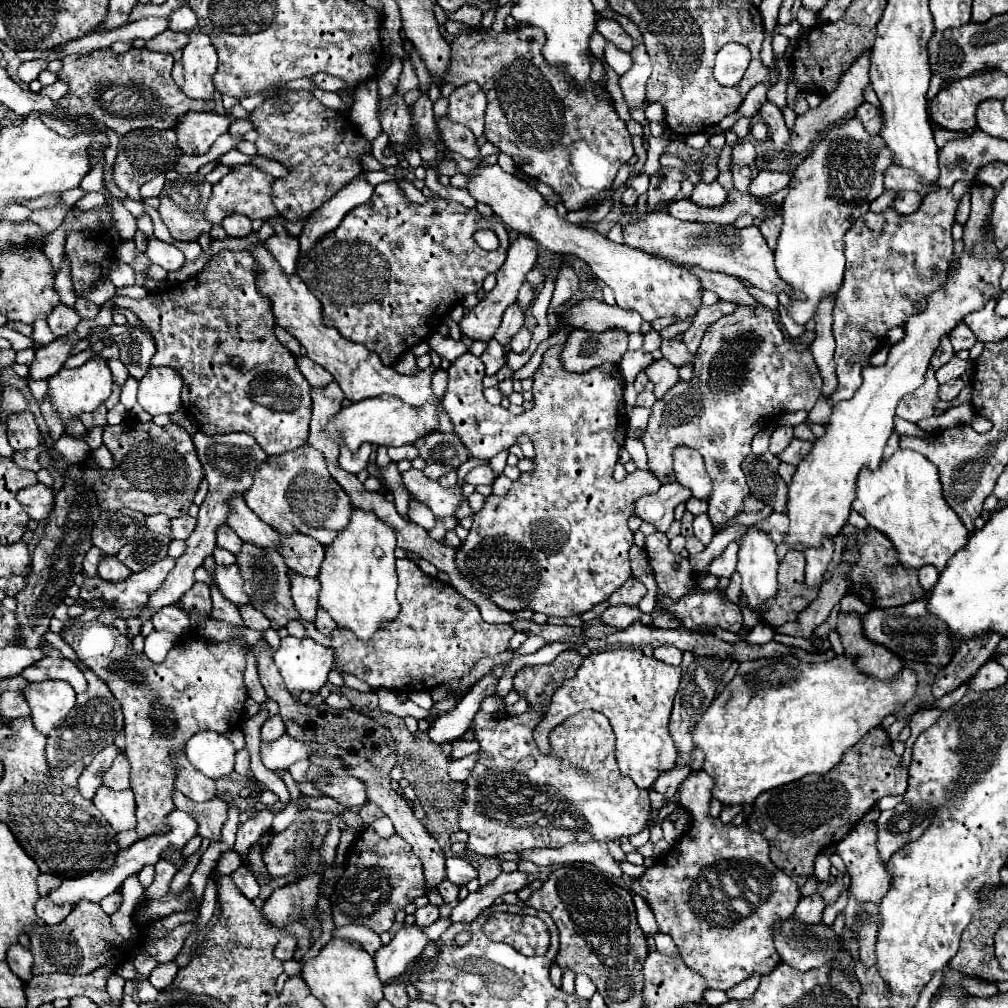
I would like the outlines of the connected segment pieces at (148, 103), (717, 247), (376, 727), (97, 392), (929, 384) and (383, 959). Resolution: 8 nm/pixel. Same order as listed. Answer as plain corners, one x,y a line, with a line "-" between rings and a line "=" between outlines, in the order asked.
110,48
96,50
86,56
62,58
60,80
68,80
70,92
58,102
66,112
92,116
96,122
104,122
118,134
126,134
138,128
174,130
184,114
190,112
212,112
214,98
192,100
178,90
172,80
172,56
162,52
150,52
146,48
130,48
124,54
114,54
=
648,212
646,218
638,218
622,226
622,236
626,246
646,250
648,254
668,258
676,264
696,264
704,270
746,278
752,286
766,292
790,294
790,286
786,286
786,282
778,278
776,266
774,266
774,252
766,246
766,240
762,238
756,226
738,230
732,224
722,226
722,224
682,222
672,218
668,212
=
262,638
252,646
252,652
258,660
258,676
260,682
266,690
266,696
278,702
280,706
280,716
286,724
286,732
298,740
314,740
326,748
324,754
312,758
312,764
318,764
326,770
330,770
332,776
356,776
366,784
366,794
368,800
378,804
382,812
394,822
396,834
400,834
410,846
412,852
422,860
424,864
424,878
426,878
426,888
436,890
438,884
446,878
446,856
440,848
440,844
424,830
422,822
414,816
414,810
406,804
404,798
400,798
390,784
390,770
396,764
396,744
388,728
384,728
378,720
358,714
356,710
334,710
328,708
326,704
308,708
308,706
296,706
294,698
286,690
282,676
278,674
278,668
272,660
272,648
270,644
=
92,358
74,370
62,368
58,374
48,378
48,394
46,396
50,398
52,408
58,412
64,426
68,426
74,420
80,420
80,416
84,412
96,410
100,404
104,404
108,400
110,394
112,394
112,374
110,374
106,360
102,360
102,358
=
928,368
924,384
916,390
916,394
906,394
896,410
896,416
908,422
920,422
934,414
934,406
938,404
938,380
934,378
934,370
=
418,926
400,928
388,946
382,946
374,954
374,964
382,984
388,984
392,978
402,976
406,966
418,958
418,954
428,944
428,938

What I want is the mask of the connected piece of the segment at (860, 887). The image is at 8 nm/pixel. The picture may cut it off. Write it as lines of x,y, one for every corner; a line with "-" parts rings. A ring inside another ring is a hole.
860,822
838,846
836,854
844,860
848,874
850,874
850,890
856,902
874,902
880,904
880,900
886,896
886,890
890,888
890,874
886,872
886,864
880,862
878,850
876,850
876,824
874,822

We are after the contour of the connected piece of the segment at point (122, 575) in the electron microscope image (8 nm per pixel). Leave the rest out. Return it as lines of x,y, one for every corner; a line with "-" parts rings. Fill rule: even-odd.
108,556
98,566
98,576
106,582
120,582
120,580
126,580
130,574
132,572
122,562
118,562
114,556

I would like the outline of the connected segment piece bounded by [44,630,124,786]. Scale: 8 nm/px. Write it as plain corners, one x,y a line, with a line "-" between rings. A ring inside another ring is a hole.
48,630
44,634
44,638
50,644
54,644
54,648
58,648
66,658
76,660
76,664
84,670
86,680
88,680
88,690
84,694
78,694
74,710
70,710
70,714
60,722
60,726
50,732
48,744
46,744
46,758
48,758
48,764
52,768
52,774
58,776
58,778
62,778
64,784
76,786
78,776
90,764
90,760
100,750
104,750
104,746
110,746
114,742
114,738
124,730
124,716
122,716
120,702
110,694
106,682
102,682
100,678
96,678
84,664
78,662
76,652
62,640
60,634
54,634
54,632

